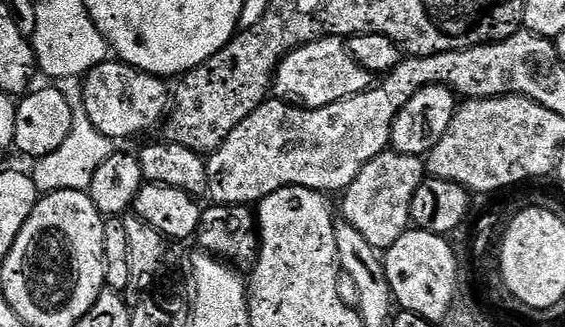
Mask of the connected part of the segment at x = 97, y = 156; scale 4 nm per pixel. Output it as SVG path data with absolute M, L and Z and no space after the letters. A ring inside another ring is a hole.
M64 77L57 85L60 93L72 109L71 133L58 151L38 158L31 176L40 194L53 193L55 190L88 190L95 171L115 151L112 138L105 137L89 120L86 104L83 103L82 80L76 77Z

